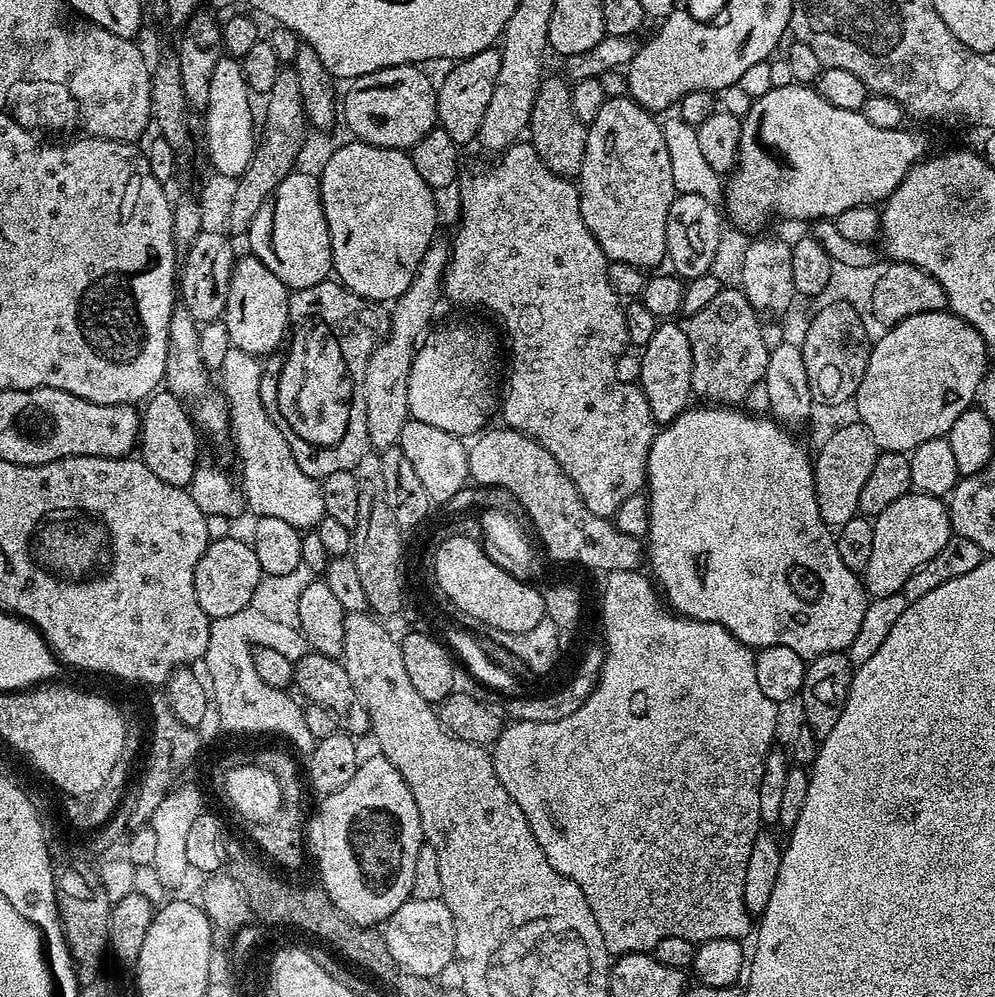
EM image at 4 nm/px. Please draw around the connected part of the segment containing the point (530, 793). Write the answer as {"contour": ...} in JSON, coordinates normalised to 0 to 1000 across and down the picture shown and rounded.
{"contour":[[[623,580],[615,594],[607,598],[611,609],[611,623],[607,626],[609,659],[599,690],[571,720],[559,724],[518,723],[504,734],[493,747],[492,757],[501,784],[509,788],[509,796],[525,808],[545,857],[549,857],[553,869],[561,877],[569,877],[573,885],[581,885],[581,893],[589,897],[593,913],[601,924],[601,933],[609,945],[612,956],[628,959],[634,955],[654,956],[665,941],[689,941],[697,948],[709,947],[718,941],[738,941],[747,944],[748,938],[758,931],[757,916],[748,913],[748,890],[750,889],[750,865],[754,865],[754,849],[766,832],[762,812],[762,788],[766,784],[768,765],[778,749],[780,738],[780,714],[782,708],[762,689],[758,677],[760,660],[757,651],[751,650],[732,630],[724,626],[684,620],[674,613],[659,611],[659,598],[655,594],[638,594],[634,581]]]}

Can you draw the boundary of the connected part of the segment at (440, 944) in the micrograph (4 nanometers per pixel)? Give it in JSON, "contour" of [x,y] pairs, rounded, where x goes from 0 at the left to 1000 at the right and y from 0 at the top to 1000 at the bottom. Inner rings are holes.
{"contour":[[[413,901],[384,928],[384,938],[392,957],[396,957],[396,965],[409,975],[431,981],[441,980],[441,975],[450,971],[450,966],[458,963],[456,949],[456,921],[445,902],[415,903]]]}

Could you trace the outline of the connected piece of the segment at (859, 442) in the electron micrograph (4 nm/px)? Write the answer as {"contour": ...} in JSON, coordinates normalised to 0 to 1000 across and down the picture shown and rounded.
{"contour":[[[866,424],[841,429],[840,433],[827,441],[823,447],[824,454],[819,454],[816,470],[822,512],[829,526],[837,532],[842,532],[864,514],[862,498],[866,495],[870,479],[874,479],[874,471],[878,471],[882,450],[874,431],[870,431]]]}

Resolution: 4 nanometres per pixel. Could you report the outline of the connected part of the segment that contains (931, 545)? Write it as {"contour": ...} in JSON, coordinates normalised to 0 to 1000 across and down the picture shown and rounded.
{"contour":[[[920,491],[903,499],[903,504],[894,504],[894,508],[876,522],[876,527],[878,556],[874,556],[874,564],[866,575],[866,585],[876,600],[908,594],[915,576],[935,564],[935,560],[939,560],[959,537],[952,505],[944,497]]]}

